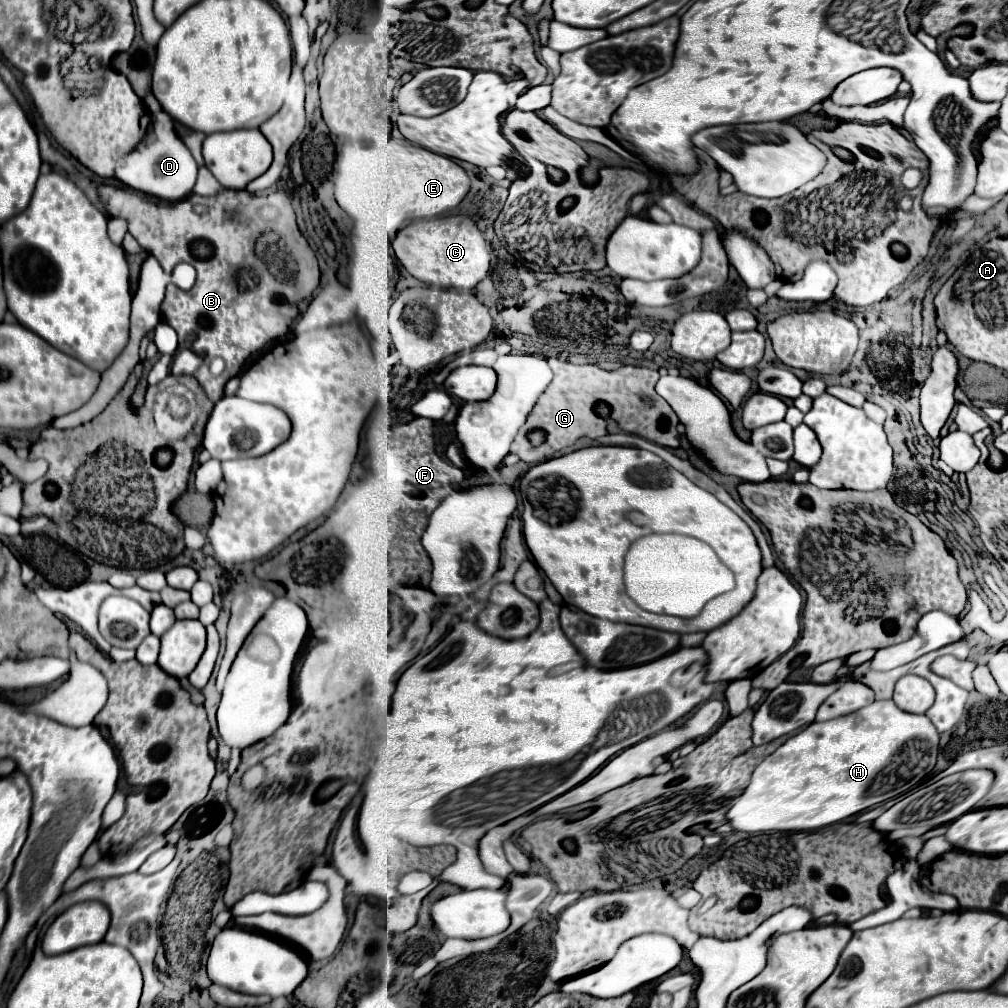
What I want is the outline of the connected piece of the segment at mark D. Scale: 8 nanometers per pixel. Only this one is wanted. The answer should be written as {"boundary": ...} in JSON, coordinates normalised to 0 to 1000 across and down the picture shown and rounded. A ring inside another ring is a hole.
{"boundary":[[[158,110],[150,114],[150,122],[142,138],[128,152],[118,154],[114,162],[114,178],[134,189],[152,193],[168,201],[176,201],[189,191],[195,178],[195,168],[197,166],[191,154],[188,152],[184,142],[174,134],[172,118],[164,110]]]}

